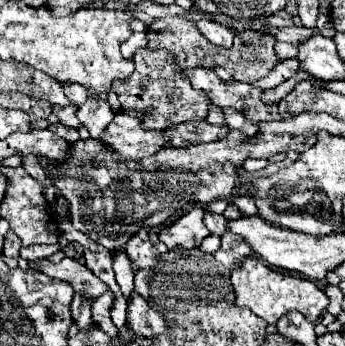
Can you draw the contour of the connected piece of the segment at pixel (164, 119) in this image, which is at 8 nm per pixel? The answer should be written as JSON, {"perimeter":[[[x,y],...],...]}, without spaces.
{"perimeter":[[[140,48],[134,56],[136,70],[132,72],[130,80],[114,80],[112,90],[118,94],[118,100],[122,104],[122,112],[134,114],[138,118],[144,118],[152,126],[174,126],[186,120],[206,118],[210,108],[210,98],[206,98],[206,92],[194,90],[190,80],[186,80],[184,70],[176,66],[176,60],[166,50],[150,50]]]}

